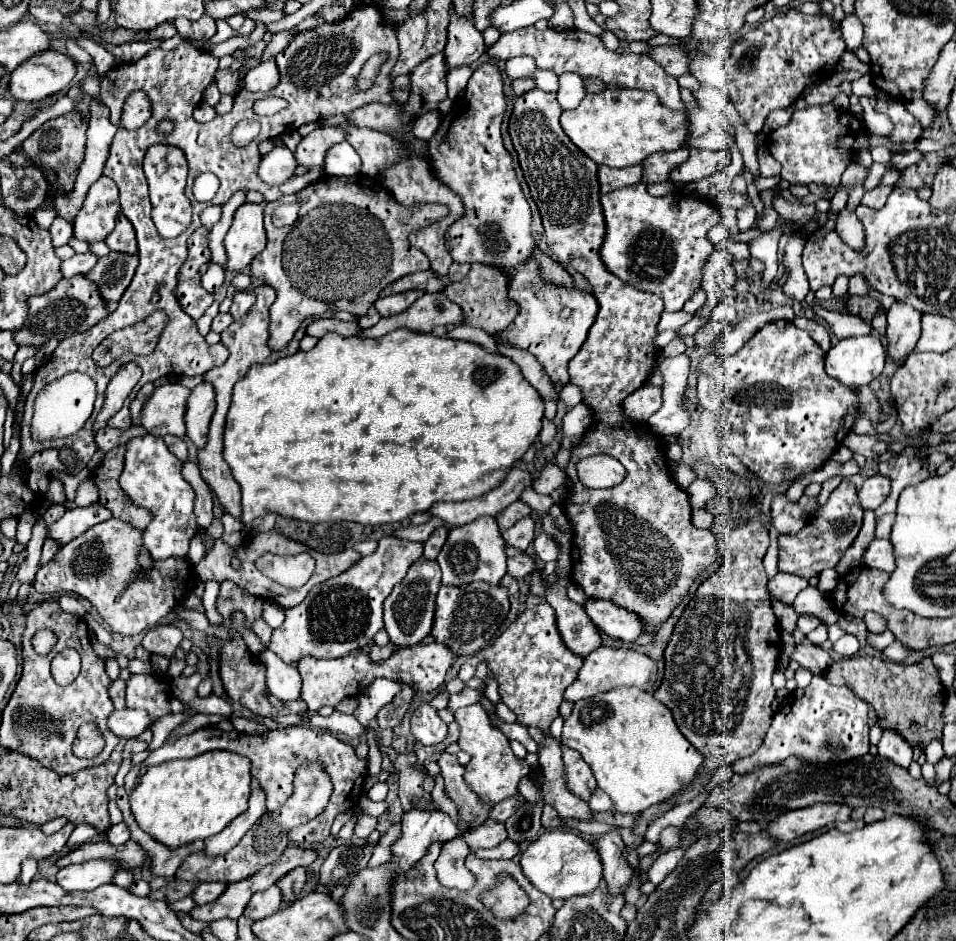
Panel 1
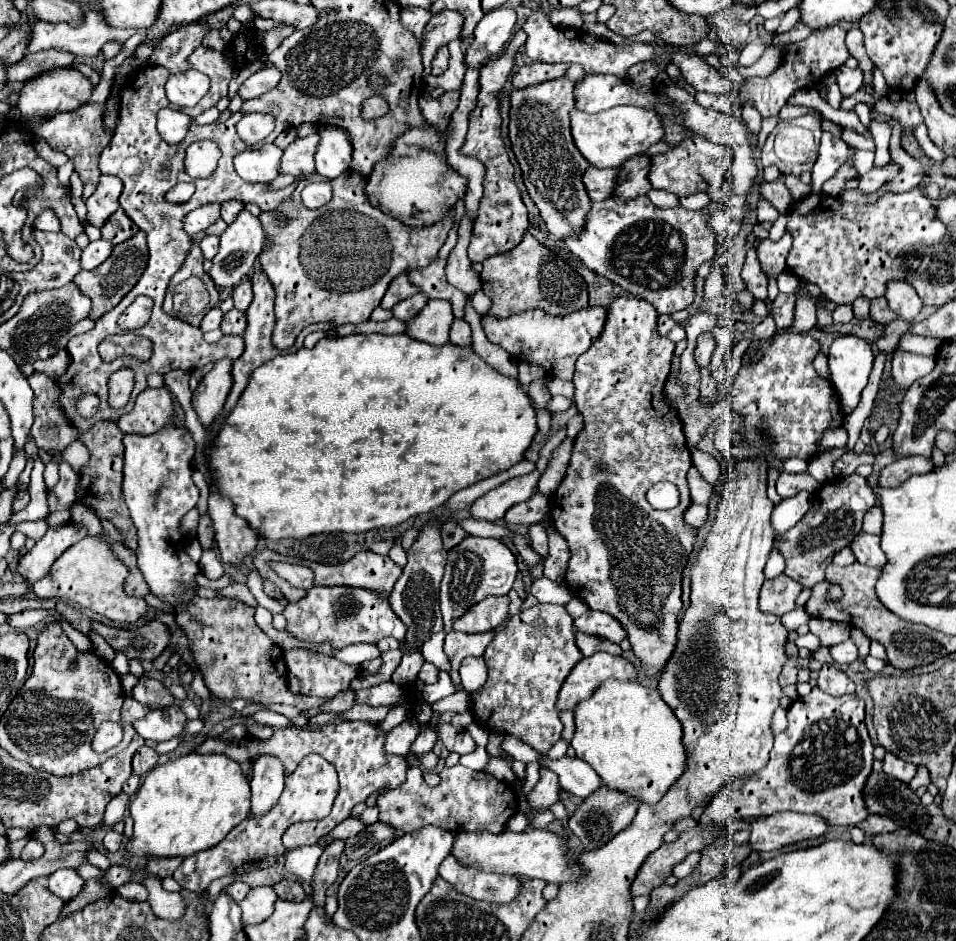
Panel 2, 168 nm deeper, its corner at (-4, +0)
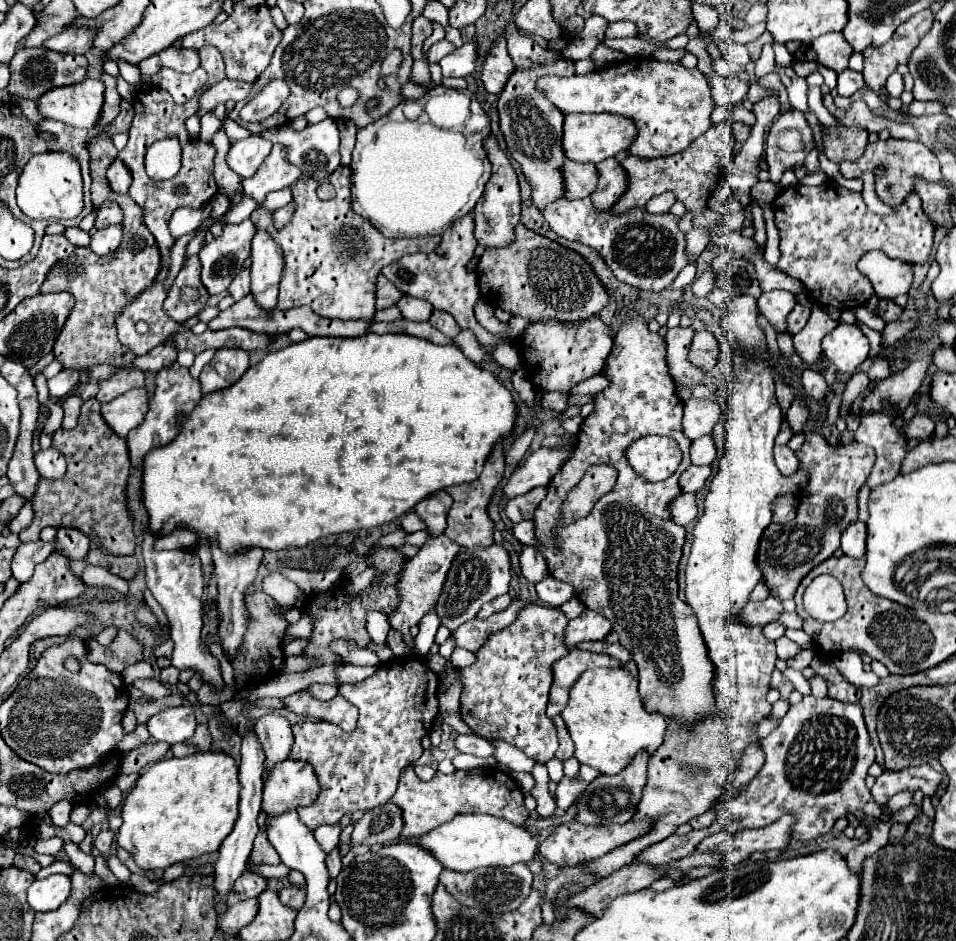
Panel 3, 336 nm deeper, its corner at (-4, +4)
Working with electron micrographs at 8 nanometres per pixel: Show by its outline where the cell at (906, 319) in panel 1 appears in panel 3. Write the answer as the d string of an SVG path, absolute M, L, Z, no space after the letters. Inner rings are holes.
M883 251L865 253L859 261L859 271L869 277L881 299L891 301L899 293L909 293L913 287L913 267L887 257Z

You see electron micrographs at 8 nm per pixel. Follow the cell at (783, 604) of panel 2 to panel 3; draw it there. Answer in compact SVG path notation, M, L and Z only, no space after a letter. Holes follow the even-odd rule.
M769 595L765 601L751 601L747 605L747 609L741 611L739 621L746 625L755 625L755 623L769 623L769 621L777 621L779 615L783 613L783 603L779 597Z

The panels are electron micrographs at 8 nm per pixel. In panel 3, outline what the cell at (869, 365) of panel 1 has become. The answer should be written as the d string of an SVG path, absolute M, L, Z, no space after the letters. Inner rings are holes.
M839 323L835 331L823 339L821 347L829 363L847 375L857 373L863 361L869 357L869 339L857 325Z

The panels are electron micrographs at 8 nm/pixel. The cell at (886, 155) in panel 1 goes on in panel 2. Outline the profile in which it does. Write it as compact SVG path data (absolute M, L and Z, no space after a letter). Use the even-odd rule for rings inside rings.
M841 129L841 139L847 143L847 145L851 145L851 147L855 147L855 149L867 149L867 151L875 151L875 143L873 143L873 139L871 137L863 137L863 135L859 135L859 133L855 133L853 129Z

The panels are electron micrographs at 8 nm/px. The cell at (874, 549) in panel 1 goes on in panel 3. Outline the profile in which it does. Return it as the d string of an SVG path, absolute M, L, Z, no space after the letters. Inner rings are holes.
M855 521L841 537L841 549L845 555L861 559L867 553L867 527L863 521Z

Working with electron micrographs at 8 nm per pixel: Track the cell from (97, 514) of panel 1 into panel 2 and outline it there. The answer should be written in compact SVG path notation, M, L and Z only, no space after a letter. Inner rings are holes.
M69 523L69 525L61 525L61 527L51 527L41 541L35 543L35 547L21 557L21 561L17 563L15 571L29 583L39 581L49 567L53 565L53 561L71 545L75 545L77 541L81 541L87 535L87 531L81 525Z

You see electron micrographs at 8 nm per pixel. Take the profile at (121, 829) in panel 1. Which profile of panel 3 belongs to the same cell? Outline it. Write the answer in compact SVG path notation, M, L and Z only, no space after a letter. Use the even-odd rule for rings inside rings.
M105 829L101 831L95 841L93 841L93 847L101 853L101 855L111 855L111 849L113 849L113 839L115 839L115 833L111 829Z

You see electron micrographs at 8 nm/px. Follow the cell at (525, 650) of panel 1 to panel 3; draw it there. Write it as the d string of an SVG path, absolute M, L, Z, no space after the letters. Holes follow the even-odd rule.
M525 605L517 619L499 633L493 633L475 653L475 665L461 669L461 719L475 735L503 739L519 747L527 757L547 763L559 747L555 723L545 715L553 683L553 663L569 653L565 629L569 619L561 609Z

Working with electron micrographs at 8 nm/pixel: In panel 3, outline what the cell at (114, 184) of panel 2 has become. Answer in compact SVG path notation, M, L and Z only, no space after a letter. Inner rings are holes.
M119 161L111 163L111 169L107 169L107 181L113 193L125 195L131 185L131 173L127 173L127 167Z

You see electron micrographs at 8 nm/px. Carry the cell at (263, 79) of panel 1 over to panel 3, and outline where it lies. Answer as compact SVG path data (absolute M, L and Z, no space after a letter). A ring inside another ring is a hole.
M223 79L221 85L215 85L211 89L207 89L201 99L199 99L199 111L197 113L207 113L213 111L215 105L219 103L227 103L227 101L245 101L249 97L253 89L253 83L243 83L243 81L231 81L231 79Z

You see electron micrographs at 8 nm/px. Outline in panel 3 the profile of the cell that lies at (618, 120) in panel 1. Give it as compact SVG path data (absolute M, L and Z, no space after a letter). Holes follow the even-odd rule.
M569 113L563 123L563 149L567 159L577 163L601 163L607 157L615 157L627 151L637 137L637 125L633 119L611 113Z

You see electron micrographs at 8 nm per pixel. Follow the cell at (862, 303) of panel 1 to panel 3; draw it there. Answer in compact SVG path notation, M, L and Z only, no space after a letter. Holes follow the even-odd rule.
M881 299L879 305L877 305L877 315L879 315L885 323L897 321L899 315L901 315L901 311L903 311L903 307L897 305L895 301L883 301L883 299Z

